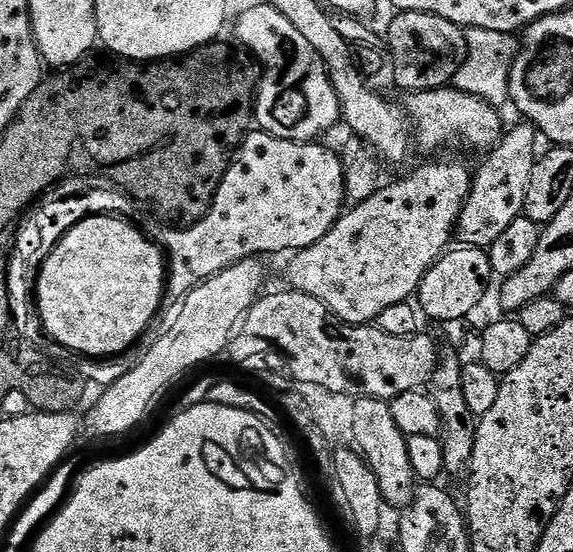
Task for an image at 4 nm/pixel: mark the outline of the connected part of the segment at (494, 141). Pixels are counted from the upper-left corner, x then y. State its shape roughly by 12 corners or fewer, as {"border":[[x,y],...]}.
{"border":[[454,87],[412,92],[413,141],[435,155],[447,141],[490,151],[500,110]]}

